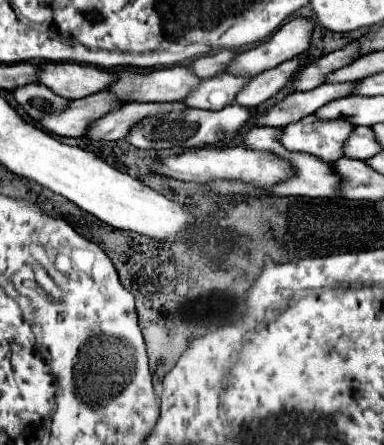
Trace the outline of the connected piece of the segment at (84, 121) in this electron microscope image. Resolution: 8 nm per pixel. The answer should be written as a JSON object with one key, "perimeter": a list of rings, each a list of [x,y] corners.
{"perimeter":[[[99,91],[89,97],[71,101],[65,111],[49,113],[39,123],[59,137],[83,137],[95,119],[111,113],[121,105],[125,105],[125,101],[119,101],[113,93]]]}

